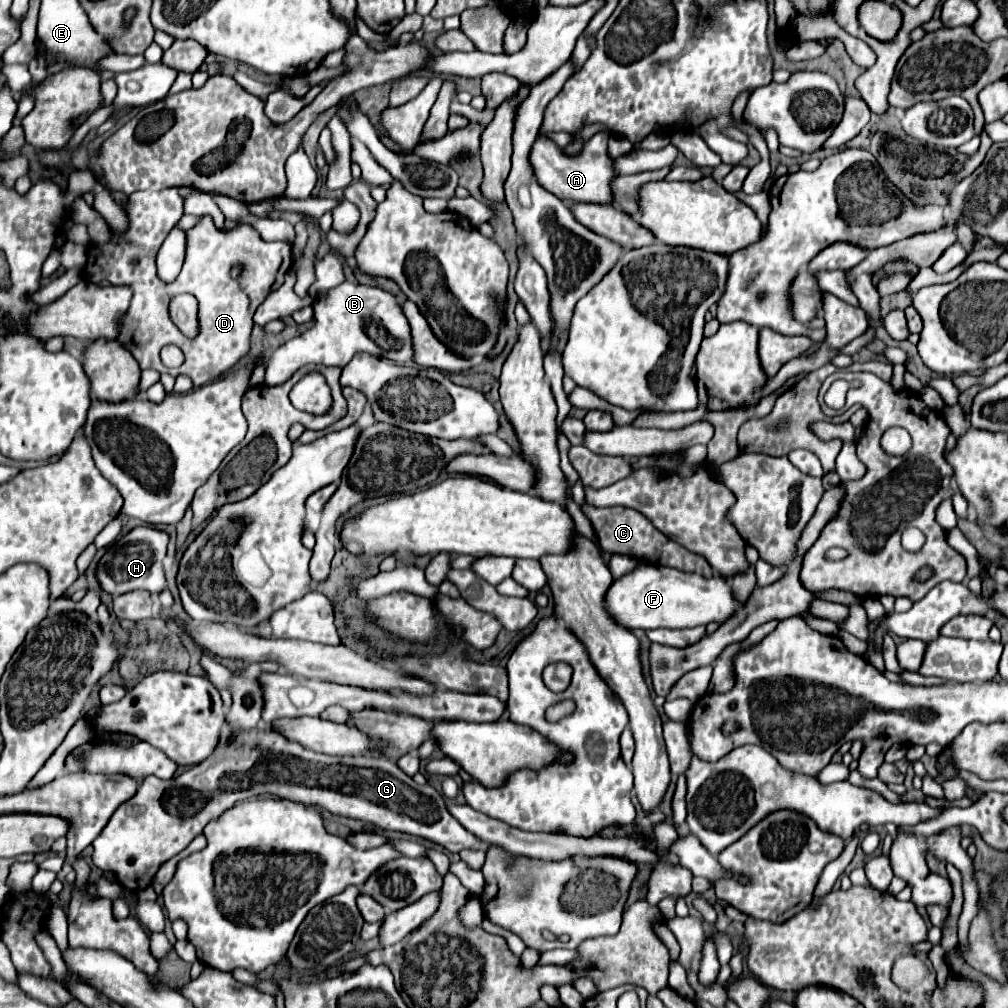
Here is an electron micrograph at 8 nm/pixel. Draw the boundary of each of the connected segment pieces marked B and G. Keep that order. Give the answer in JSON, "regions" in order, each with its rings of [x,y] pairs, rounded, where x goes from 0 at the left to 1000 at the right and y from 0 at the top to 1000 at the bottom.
{"regions":[[[[339,280],[335,286],[329,286],[323,294],[315,294],[312,300],[312,323],[298,331],[298,335],[286,337],[282,343],[272,347],[272,351],[264,359],[264,381],[280,381],[284,379],[298,363],[302,361],[323,361],[323,363],[343,363],[353,349],[365,349],[377,355],[387,355],[395,361],[405,361],[411,357],[411,345],[409,345],[409,333],[407,333],[407,321],[399,310],[397,300],[393,294],[379,286],[363,284],[363,282],[349,282],[349,280]]],[[[250,722],[246,726],[234,726],[228,734],[220,734],[210,750],[173,774],[147,770],[137,780],[135,790],[115,802],[103,823],[91,835],[91,855],[99,863],[111,863],[125,883],[147,881],[157,861],[200,827],[200,821],[208,813],[220,810],[234,796],[258,788],[317,800],[337,810],[369,815],[381,823],[411,827],[446,845],[456,845],[458,841],[478,841],[484,845],[486,841],[486,837],[476,835],[446,810],[437,786],[427,778],[415,780],[389,754],[371,750],[323,750],[286,736],[270,724]]]]}

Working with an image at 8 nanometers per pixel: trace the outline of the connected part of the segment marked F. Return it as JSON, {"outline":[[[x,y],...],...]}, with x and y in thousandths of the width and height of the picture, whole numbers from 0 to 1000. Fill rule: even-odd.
{"outline":[[[631,562],[627,567],[611,573],[601,587],[599,599],[605,611],[623,625],[687,623],[704,617],[716,619],[726,611],[728,605],[734,605],[738,601],[726,593],[724,577],[712,569],[700,575],[692,569],[657,562]]]}

